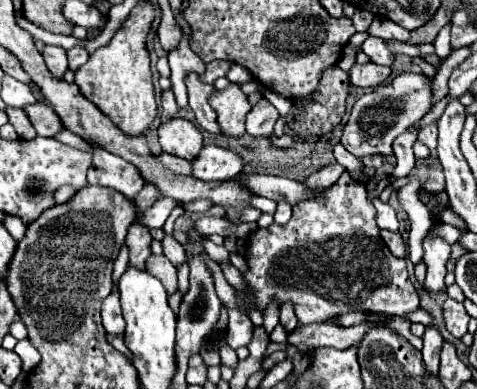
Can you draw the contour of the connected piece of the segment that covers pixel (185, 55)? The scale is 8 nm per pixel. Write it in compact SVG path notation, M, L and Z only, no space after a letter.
M183 35L180 44L168 52L168 62L170 62L170 70L172 70L170 81L176 96L178 109L188 105L187 88L184 78L186 78L190 72L204 74L204 70L206 70L206 64L204 64L204 62L196 62L198 58L196 58L196 54L190 50L188 44L188 38Z

